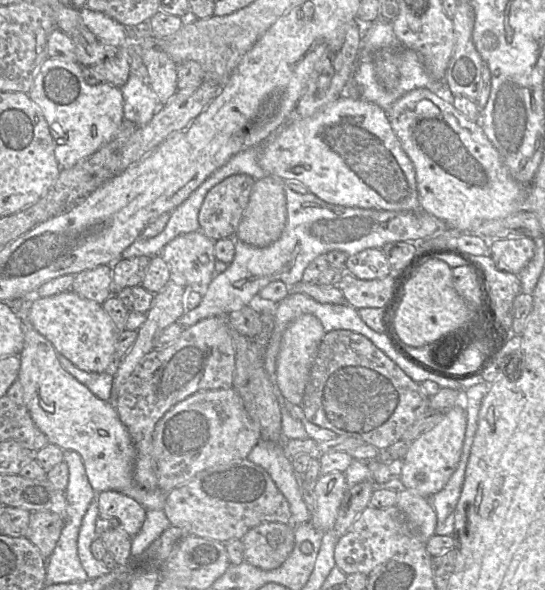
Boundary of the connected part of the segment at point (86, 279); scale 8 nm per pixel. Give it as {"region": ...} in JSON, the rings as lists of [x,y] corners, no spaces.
{"region":[[[101,265],[78,273],[75,275],[70,290],[85,299],[102,305],[112,295],[111,266]]]}

